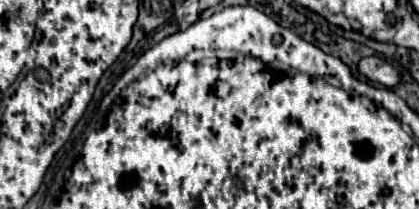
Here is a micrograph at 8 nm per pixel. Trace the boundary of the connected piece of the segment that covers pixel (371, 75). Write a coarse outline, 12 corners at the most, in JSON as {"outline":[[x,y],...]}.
{"outline":[[381,56],[363,58],[359,72],[387,88],[401,84],[401,74]]}

